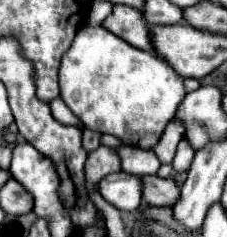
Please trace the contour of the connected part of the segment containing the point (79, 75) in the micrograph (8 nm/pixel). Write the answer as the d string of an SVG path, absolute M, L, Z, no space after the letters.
M89 25L77 31L69 51L61 59L59 89L61 89L61 99L81 119L81 123L87 129L115 135L123 145L139 147L143 151L155 149L167 123L173 119L177 105L185 97L183 77L179 77L163 59L159 59L149 51L131 47L129 43L115 37L103 27L89 27Z

